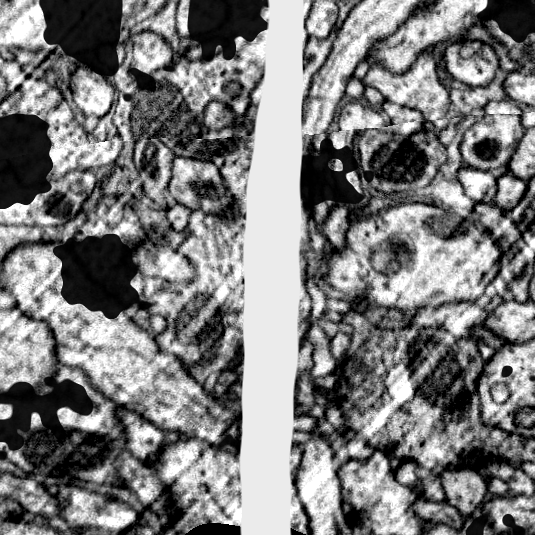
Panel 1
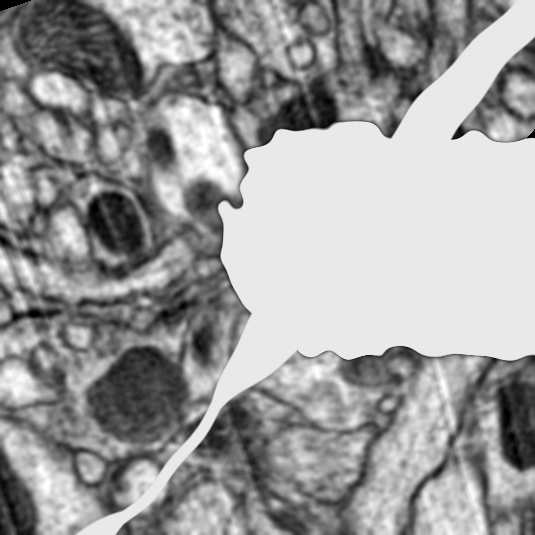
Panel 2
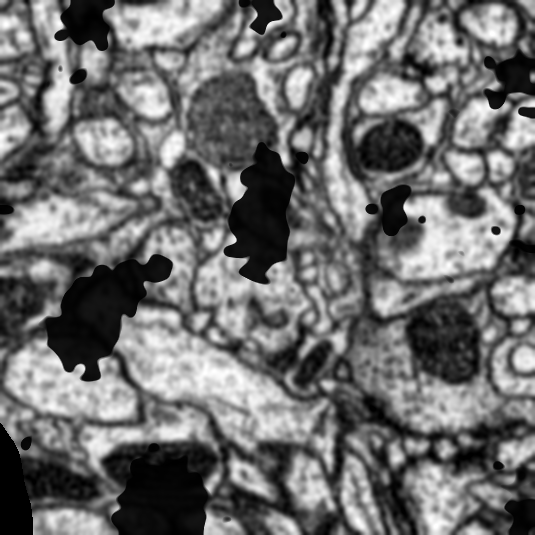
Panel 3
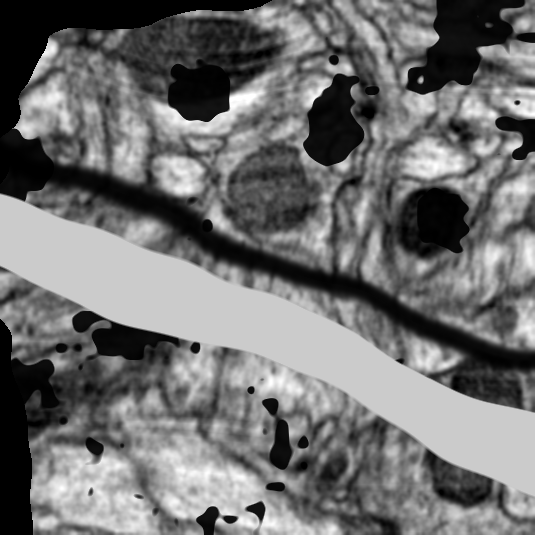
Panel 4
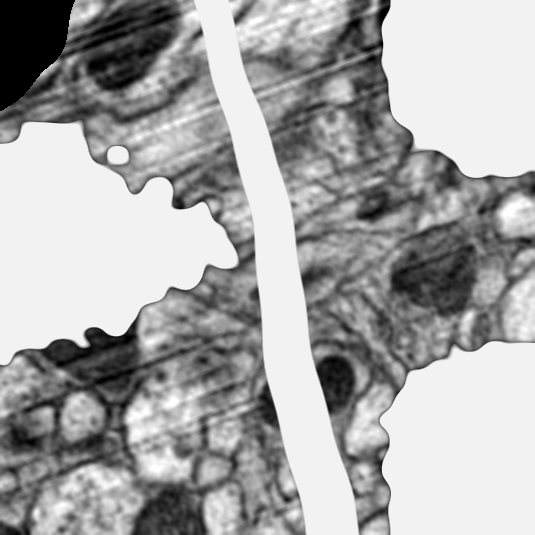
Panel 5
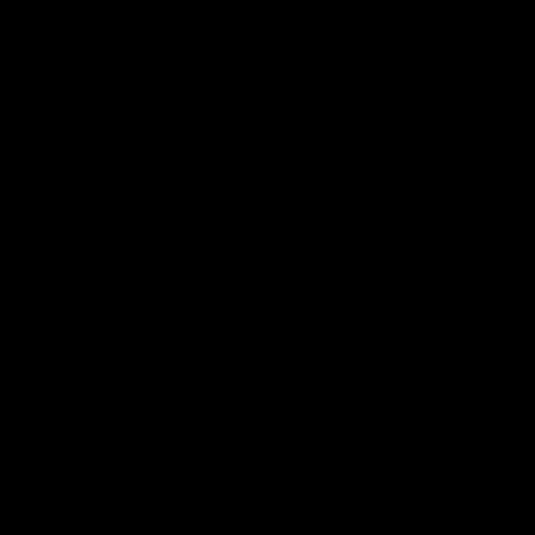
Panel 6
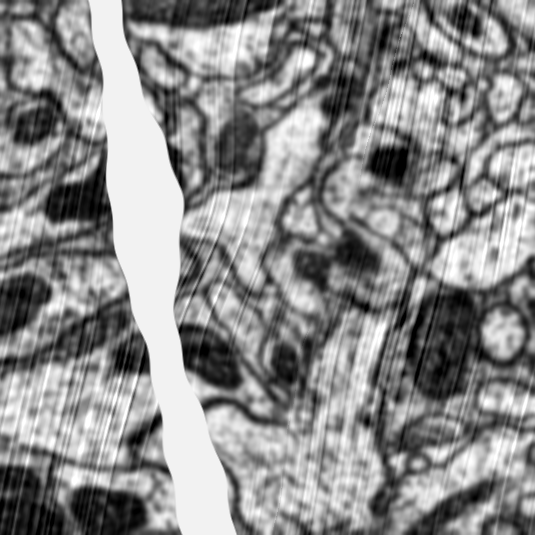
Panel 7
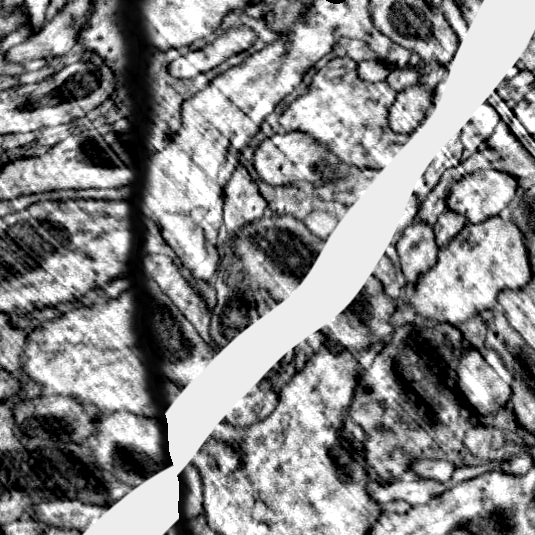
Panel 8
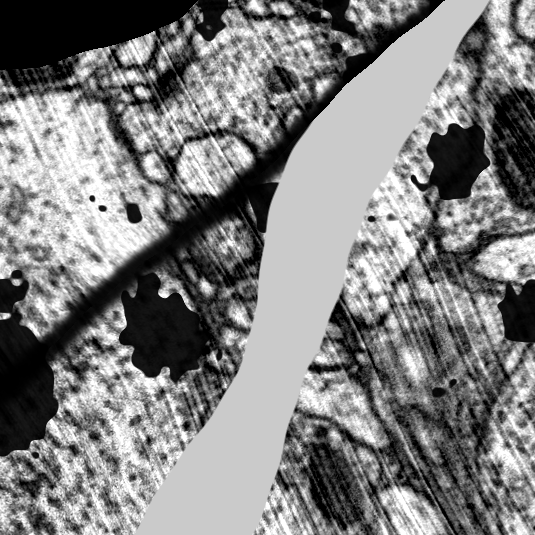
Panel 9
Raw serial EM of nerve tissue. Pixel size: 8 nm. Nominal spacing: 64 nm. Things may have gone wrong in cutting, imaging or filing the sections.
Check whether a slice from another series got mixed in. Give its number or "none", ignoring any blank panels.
9

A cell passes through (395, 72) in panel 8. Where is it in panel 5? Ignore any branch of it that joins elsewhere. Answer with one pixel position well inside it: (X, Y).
(364, 477)

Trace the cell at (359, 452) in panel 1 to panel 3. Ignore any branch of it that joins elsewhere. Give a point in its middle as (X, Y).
(396, 456)

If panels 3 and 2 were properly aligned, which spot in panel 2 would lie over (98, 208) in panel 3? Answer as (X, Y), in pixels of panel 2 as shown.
(267, 521)

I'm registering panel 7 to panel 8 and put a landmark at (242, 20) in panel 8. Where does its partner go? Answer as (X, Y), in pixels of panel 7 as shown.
(304, 48)

